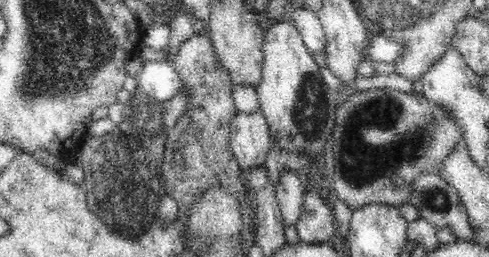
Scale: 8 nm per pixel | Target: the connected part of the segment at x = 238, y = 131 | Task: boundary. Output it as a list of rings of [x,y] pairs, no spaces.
[[[258,108],[253,113],[236,110],[231,115],[230,150],[243,171],[267,164],[270,152],[270,130],[266,117]]]

